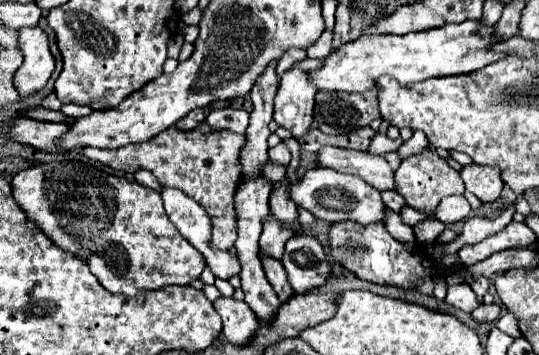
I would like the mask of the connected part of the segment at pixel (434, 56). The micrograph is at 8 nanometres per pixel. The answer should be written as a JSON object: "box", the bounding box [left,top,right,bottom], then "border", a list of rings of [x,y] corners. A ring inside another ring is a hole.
{"box":[308,21,500,93],"border":[[[480,21],[448,23],[436,29],[408,33],[408,35],[360,35],[356,41],[348,41],[334,49],[320,69],[308,73],[308,81],[318,91],[346,91],[362,93],[376,87],[382,75],[396,79],[400,85],[412,85],[430,77],[462,75],[484,65],[498,61],[500,55],[488,51],[488,45],[496,43],[492,27],[482,27]]]}

